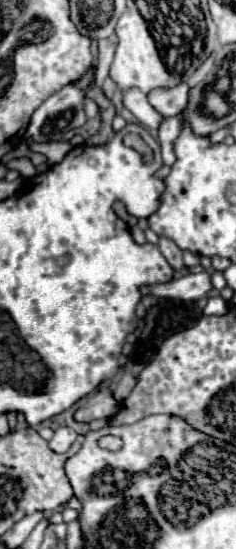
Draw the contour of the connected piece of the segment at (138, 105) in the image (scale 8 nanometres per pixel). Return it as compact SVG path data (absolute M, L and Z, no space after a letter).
M127 90L123 92L123 104L135 114L135 118L145 126L145 128L153 128L157 130L161 126L161 122L165 120L147 100L145 94L141 94L141 90Z

